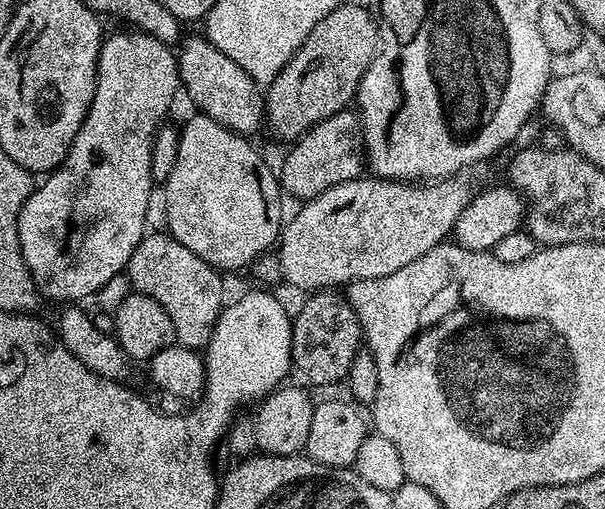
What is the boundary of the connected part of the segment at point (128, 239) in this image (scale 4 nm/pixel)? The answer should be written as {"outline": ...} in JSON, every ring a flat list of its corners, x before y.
{"outline":[[122,29,126,31,122,31,119,35,110,35,107,34,102,41,102,48,100,49,100,57,98,58,98,76,96,77,96,89,94,90,94,100,92,101,92,105,88,109,88,113,84,117,84,121,80,125,80,133,74,138,72,141,72,145,68,149,68,153,66,154,66,160,64,160,59,167,55,167,53,171,49,172,45,176,46,179,37,184,35,186,34,191,28,197,28,201,24,206,20,209,20,213,18,214,18,236,20,237,20,249,24,253,24,261,28,265,28,269,30,270,30,276,34,278,34,283,38,287,39,296,43,300,46,299,55,299,58,302,58,305,70,305,75,301,82,301,78,299,86,299,89,297,97,296,98,290,100,290,105,283,108,281,112,281,112,277,116,277,117,275,123,274,125,272,126,266,128,265,128,261,132,257,132,253,136,249,136,245,140,245,140,241,142,240,142,236,147,234,148,227,146,227,146,214,150,211,150,190,156,187,155,181,152,177,152,149,154,143,154,136,157,134,160,127,163,126,167,122,166,114,170,111,170,106,174,103,174,98,177,95,180,95,180,80,178,78,178,61,175,55,175,52,171,50,169,46,165,43,161,43,160,41,156,41,150,35,143,35,141,31,137,29]]}

